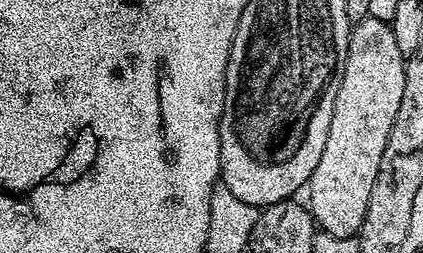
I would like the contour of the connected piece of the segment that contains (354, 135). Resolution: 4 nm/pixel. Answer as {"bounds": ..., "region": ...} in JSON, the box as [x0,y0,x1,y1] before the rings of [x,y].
{"bounds":[309,17,407,237],"region":[[[372,17],[352,24],[347,58],[343,62],[345,71],[338,78],[339,89],[334,90],[329,139],[325,139],[321,163],[317,163],[309,182],[309,208],[322,232],[338,237],[355,237],[365,223],[365,211],[385,155],[385,143],[401,107],[407,66],[397,48],[397,39],[393,39],[390,24]]]}

